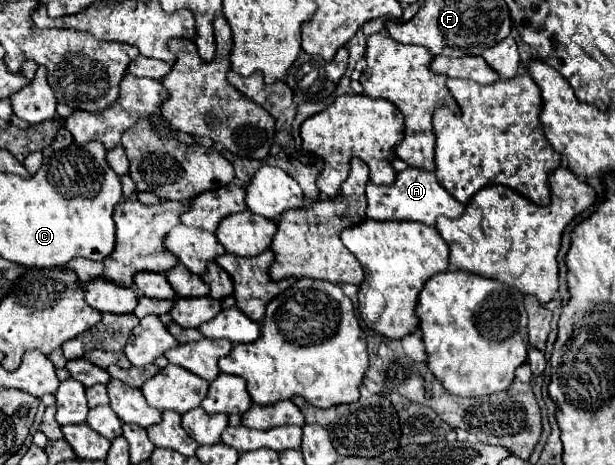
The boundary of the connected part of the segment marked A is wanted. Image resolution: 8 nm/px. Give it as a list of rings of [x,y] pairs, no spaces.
[[[407,167],[405,171],[397,173],[397,179],[393,185],[367,185],[367,219],[375,221],[385,221],[385,219],[395,219],[395,221],[417,221],[423,225],[435,225],[437,217],[461,217],[465,211],[465,205],[459,203],[453,195],[449,195],[435,179],[435,173],[423,171],[423,169],[413,169]]]

